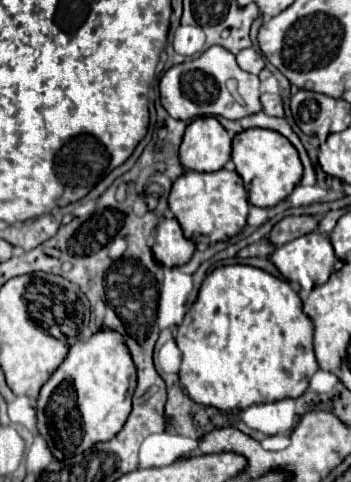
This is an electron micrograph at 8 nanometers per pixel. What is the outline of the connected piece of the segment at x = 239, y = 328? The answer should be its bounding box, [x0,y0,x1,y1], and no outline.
[176,265,318,411]

